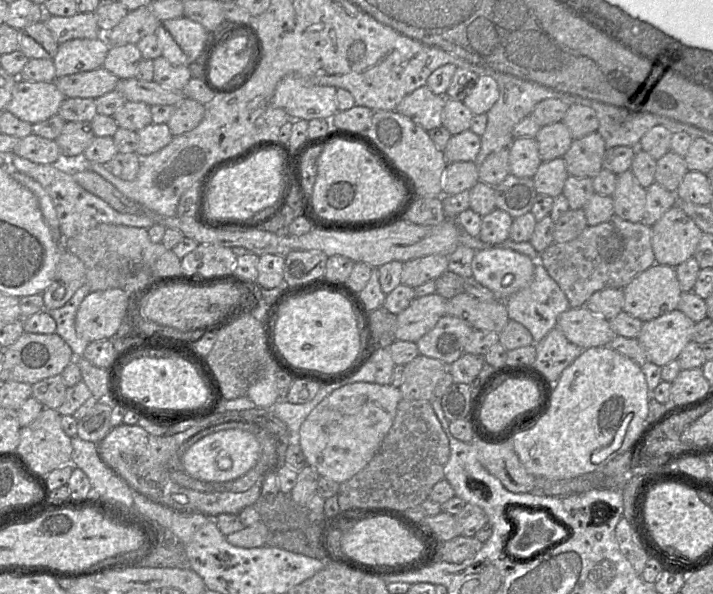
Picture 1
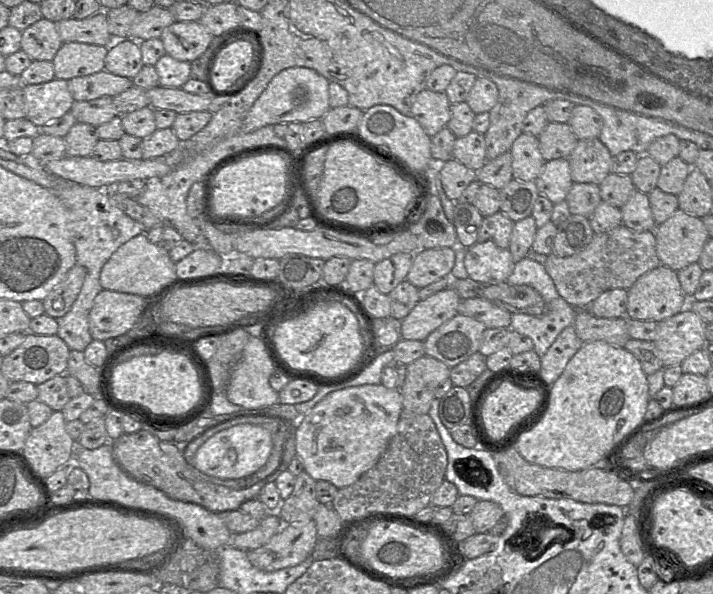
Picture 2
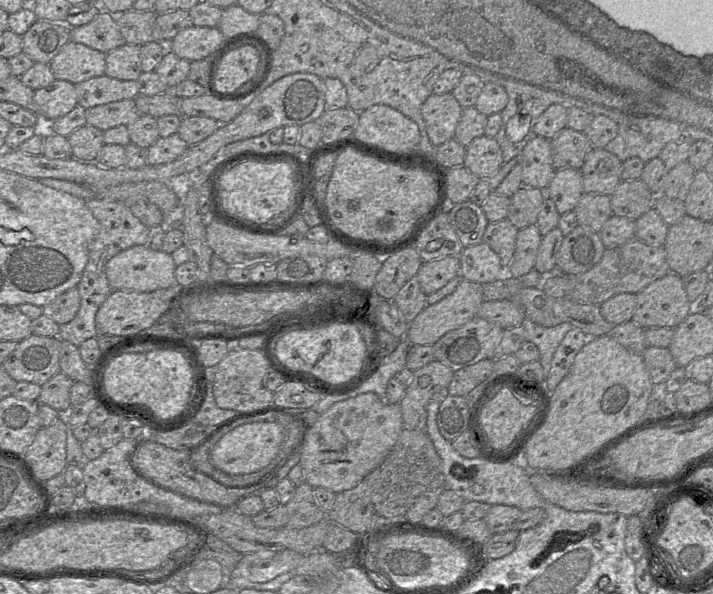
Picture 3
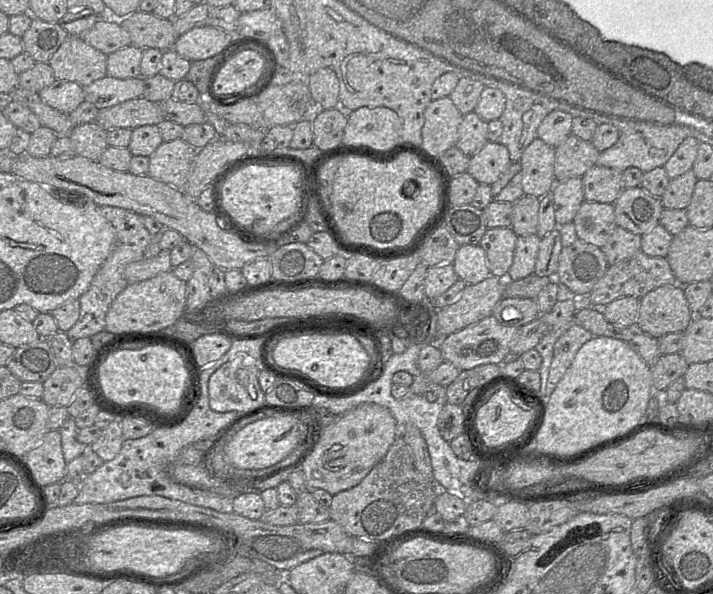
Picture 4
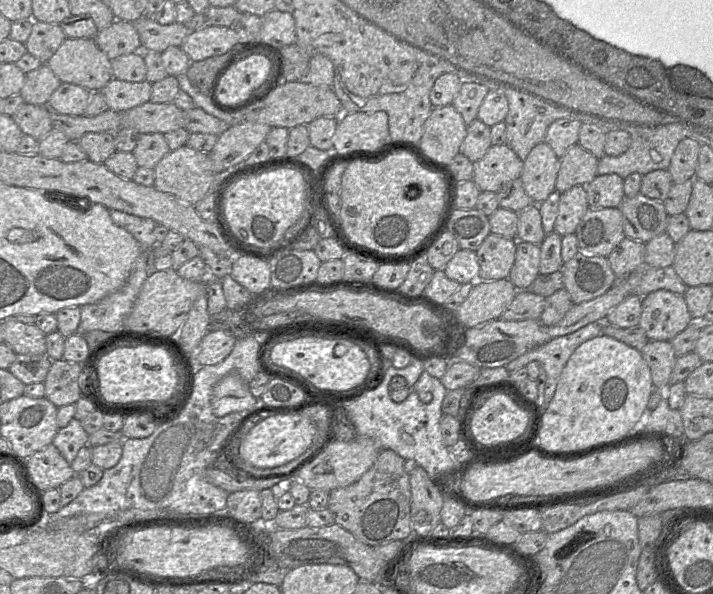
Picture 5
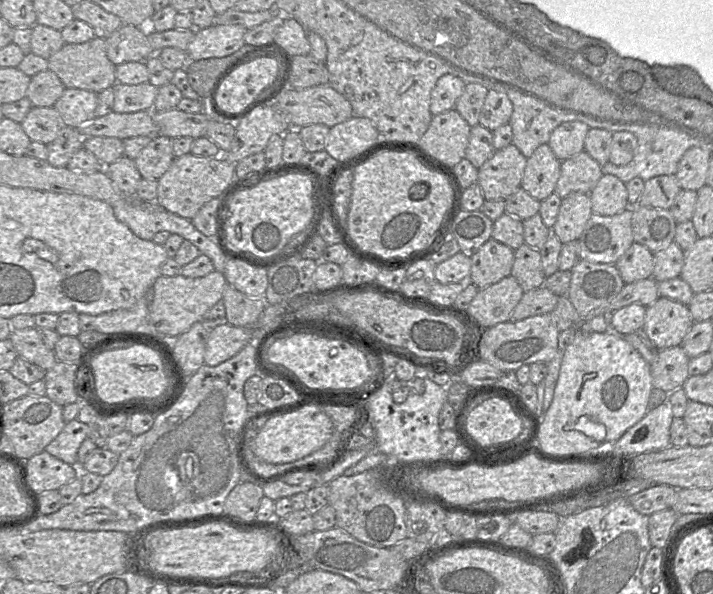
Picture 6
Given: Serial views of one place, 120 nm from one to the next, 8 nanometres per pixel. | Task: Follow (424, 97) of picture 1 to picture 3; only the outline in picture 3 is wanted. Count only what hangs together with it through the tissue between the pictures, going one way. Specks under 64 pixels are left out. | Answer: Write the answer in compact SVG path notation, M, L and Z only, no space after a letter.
M451 93L432 94L422 105L428 138L434 147L453 139L463 108Z

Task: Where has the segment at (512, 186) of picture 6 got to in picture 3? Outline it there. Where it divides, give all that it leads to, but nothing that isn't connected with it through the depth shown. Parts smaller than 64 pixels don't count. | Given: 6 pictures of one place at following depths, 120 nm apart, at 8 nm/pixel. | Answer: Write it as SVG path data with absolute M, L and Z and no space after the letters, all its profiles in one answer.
M483 135L466 147L464 166L479 179L491 178L503 164L501 149L495 138Z

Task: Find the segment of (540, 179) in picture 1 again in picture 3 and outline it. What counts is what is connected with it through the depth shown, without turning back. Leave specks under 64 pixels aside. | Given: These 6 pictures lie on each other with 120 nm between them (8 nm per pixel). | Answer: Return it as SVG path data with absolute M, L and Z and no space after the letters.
M566 168L555 171L545 195L552 199L559 215L574 211L584 194L582 175L579 169Z

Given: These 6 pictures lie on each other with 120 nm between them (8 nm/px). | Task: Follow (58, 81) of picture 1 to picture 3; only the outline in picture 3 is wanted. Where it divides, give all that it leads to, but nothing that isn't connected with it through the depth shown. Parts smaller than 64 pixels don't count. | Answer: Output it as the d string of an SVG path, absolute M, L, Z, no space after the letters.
M105 75L76 85L78 105L85 109L126 99L140 94L138 80L120 80Z

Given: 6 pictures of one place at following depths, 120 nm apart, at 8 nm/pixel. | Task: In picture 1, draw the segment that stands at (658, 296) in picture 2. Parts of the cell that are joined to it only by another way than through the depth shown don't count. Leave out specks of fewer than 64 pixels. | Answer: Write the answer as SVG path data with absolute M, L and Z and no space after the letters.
M654 264L624 289L623 311L647 322L677 310L683 292L675 268Z

